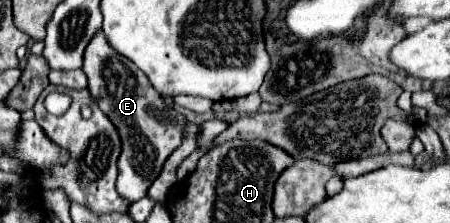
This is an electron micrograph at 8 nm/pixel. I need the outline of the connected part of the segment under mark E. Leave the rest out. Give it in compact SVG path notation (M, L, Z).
M97 32L89 42L83 60L83 72L89 80L89 92L101 112L113 122L121 136L121 156L117 162L117 192L131 204L147 194L151 182L159 176L163 162L169 154L181 146L185 124L189 120L175 108L169 108L163 96L153 88L149 78L125 56L117 54L105 40L103 32Z

